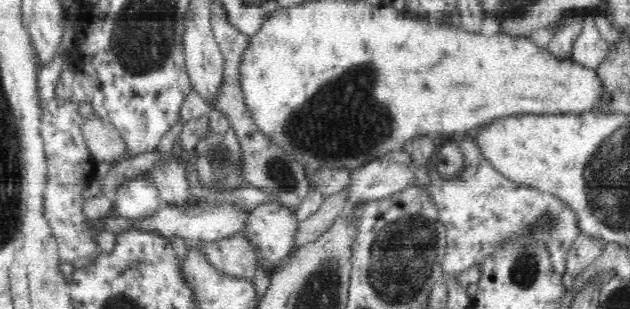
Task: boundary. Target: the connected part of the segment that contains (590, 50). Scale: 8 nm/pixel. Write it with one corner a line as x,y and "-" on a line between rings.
591,17
584,18
581,35
576,39
570,59
584,67
595,69
611,47
601,38

